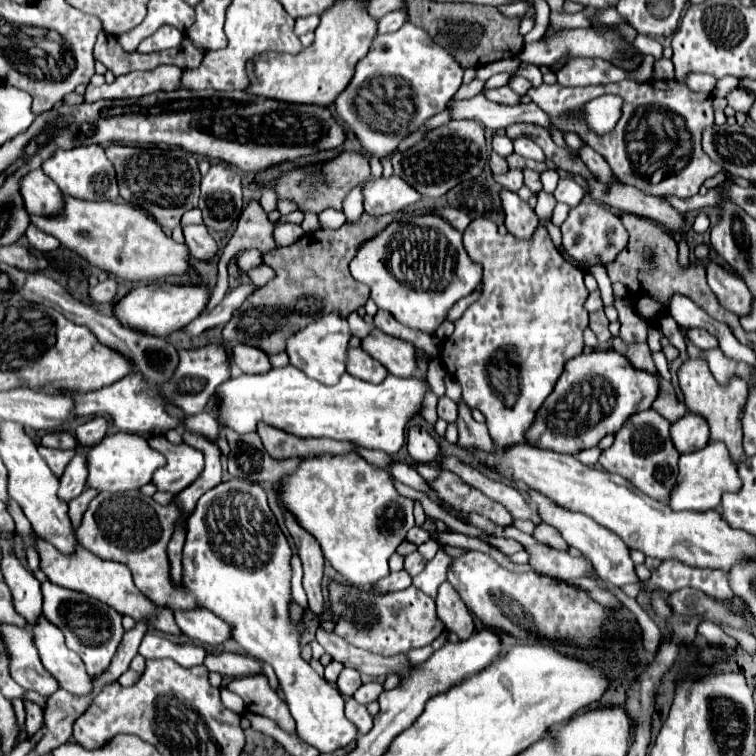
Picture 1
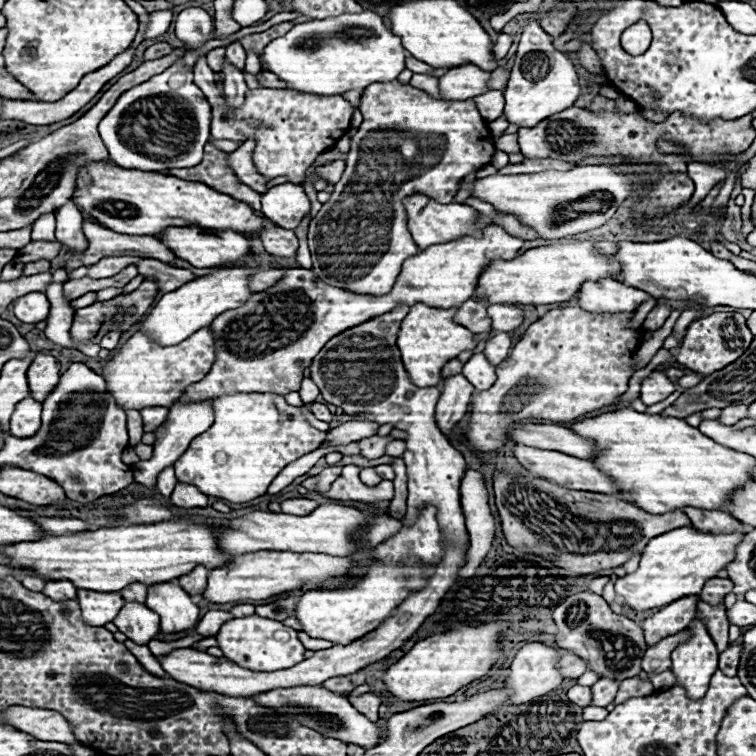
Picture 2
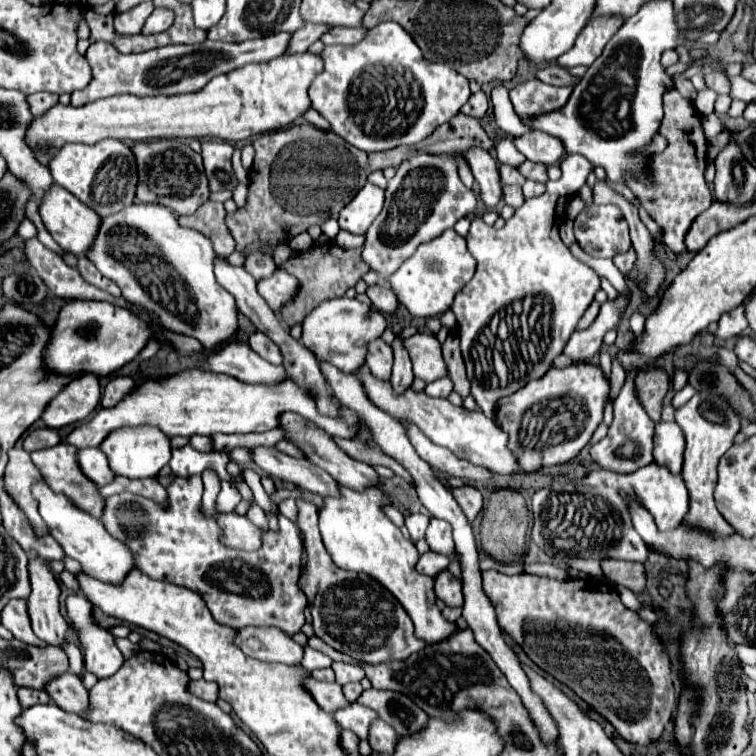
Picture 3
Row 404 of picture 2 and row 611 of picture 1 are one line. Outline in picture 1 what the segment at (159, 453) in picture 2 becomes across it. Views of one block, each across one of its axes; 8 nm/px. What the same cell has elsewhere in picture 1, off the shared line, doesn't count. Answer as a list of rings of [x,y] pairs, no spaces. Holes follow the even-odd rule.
[[[194,608],[194,610],[172,610],[176,626],[182,634],[186,634],[192,640],[204,642],[204,644],[222,644],[230,640],[230,626],[218,618],[216,614],[210,614],[206,608]]]

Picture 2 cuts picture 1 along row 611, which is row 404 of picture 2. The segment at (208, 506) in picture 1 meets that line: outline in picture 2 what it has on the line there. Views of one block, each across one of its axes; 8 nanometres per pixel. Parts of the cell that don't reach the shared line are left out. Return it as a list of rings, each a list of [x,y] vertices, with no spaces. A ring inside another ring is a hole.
[[[258,392],[226,394],[214,398],[212,410],[214,410],[214,424],[210,426],[210,430],[206,430],[204,434],[194,438],[194,442],[190,442],[186,454],[182,454],[182,458],[178,458],[178,462],[174,464],[174,472],[180,484],[196,486],[206,496],[224,498],[234,504],[250,502],[266,494],[270,482],[278,476],[278,472],[286,464],[298,460],[308,452],[314,452],[316,448],[320,448],[320,444],[326,438],[326,432],[312,428],[304,420],[298,406],[286,404],[284,396],[276,396],[276,394],[258,394]]]

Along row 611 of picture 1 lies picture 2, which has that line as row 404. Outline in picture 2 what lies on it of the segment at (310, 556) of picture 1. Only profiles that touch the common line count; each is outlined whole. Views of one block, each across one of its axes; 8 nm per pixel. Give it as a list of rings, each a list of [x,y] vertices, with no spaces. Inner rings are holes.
[[[312,402],[310,410],[312,410],[312,414],[314,414],[318,420],[322,420],[322,422],[332,422],[332,414],[330,414],[330,410],[328,410],[328,406],[326,406],[326,404]]]

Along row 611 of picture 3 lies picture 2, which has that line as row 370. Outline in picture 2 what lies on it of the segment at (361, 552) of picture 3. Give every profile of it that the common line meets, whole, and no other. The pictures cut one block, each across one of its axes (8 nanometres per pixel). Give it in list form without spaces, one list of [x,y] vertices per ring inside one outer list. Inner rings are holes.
[[[416,304],[410,308],[408,316],[402,320],[396,342],[398,342],[400,354],[402,354],[404,368],[410,376],[410,380],[414,382],[414,386],[434,386],[440,378],[442,366],[448,360],[456,358],[464,350],[476,348],[476,342],[472,340],[474,334],[452,320],[456,310],[458,308],[444,310],[444,308],[432,308],[426,304]]]

